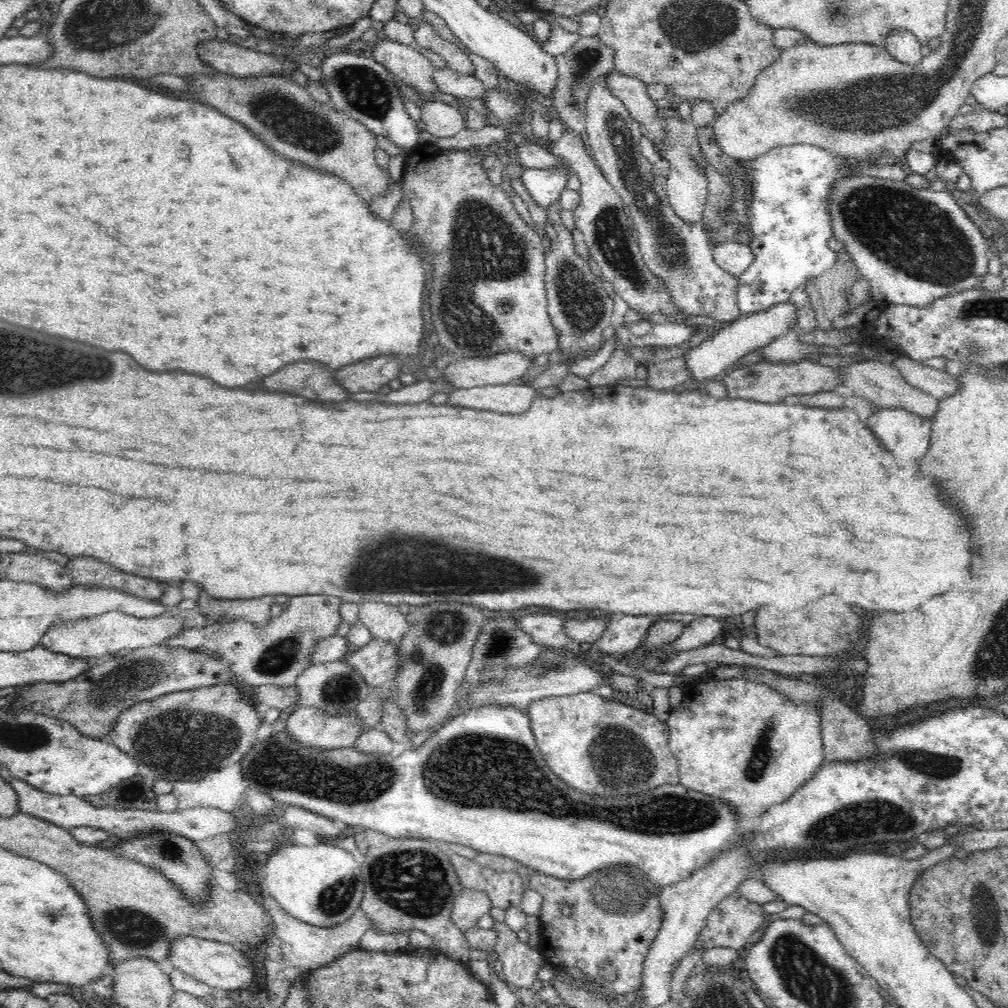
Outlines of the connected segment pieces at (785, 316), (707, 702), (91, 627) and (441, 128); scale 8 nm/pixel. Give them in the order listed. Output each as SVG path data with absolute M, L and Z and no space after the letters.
M790 301L779 302L765 311L751 312L740 315L720 330L712 331L712 336L703 340L698 346L691 348L685 355L685 365L688 372L699 382L707 382L731 367L734 362L744 358L746 354L768 346L772 340L788 334L793 330L792 324L796 320L796 305Z
M743 676L689 684L683 696L683 700L671 708L666 721L669 745L678 761L679 783L690 790L728 801L740 823L744 823L744 831L755 830L766 811L793 795L826 762L821 716L814 703L796 705L775 688Z
M112 610L104 612L100 616L92 618L82 618L76 622L58 622L48 628L44 634L41 645L52 652L67 654L72 658L81 658L82 660L92 660L99 662L107 657L117 654L152 646L154 644L163 644L164 640L180 634L184 619L180 616L172 616L166 612L154 618L138 618L130 616L122 611Z
M423 101L421 120L430 134L438 138L452 138L465 128L464 117L460 110L440 101Z

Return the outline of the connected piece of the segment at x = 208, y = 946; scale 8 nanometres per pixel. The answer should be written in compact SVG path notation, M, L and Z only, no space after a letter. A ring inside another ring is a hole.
M178 936L172 942L169 959L174 968L192 976L195 980L204 982L215 989L226 989L234 991L253 987L254 977L259 969L254 967L254 960L239 951L239 947L234 947L228 943L220 943L212 940L200 939L192 936Z

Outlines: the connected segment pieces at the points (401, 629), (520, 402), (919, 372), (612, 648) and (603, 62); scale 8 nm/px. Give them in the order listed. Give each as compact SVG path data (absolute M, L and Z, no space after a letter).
M362 603L357 616L376 640L399 641L412 626L395 605L386 603Z
M530 384L488 385L454 390L447 396L447 404L490 412L516 414L526 412L538 396Z
M908 355L900 356L892 363L910 386L935 396L937 399L952 396L961 387L958 377L942 369L920 365Z
M666 614L665 616L630 616L615 617L606 632L595 642L596 650L604 654L625 653L634 651L648 634L650 626L658 619L670 619L690 624L696 615L691 614Z
M599 36L580 37L580 40L564 54L555 56L558 69L558 82L552 102L553 114L560 118L574 132L578 133L584 143L589 142L586 132L586 102L590 97L593 83L601 77L606 77L613 70L614 51Z

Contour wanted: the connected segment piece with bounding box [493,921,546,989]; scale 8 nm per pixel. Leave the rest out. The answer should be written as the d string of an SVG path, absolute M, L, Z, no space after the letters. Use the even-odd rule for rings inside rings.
M495 922L493 929L498 934L495 952L504 965L500 976L512 988L535 988L538 985L538 970L546 962L539 950L532 950L512 933L506 922Z

